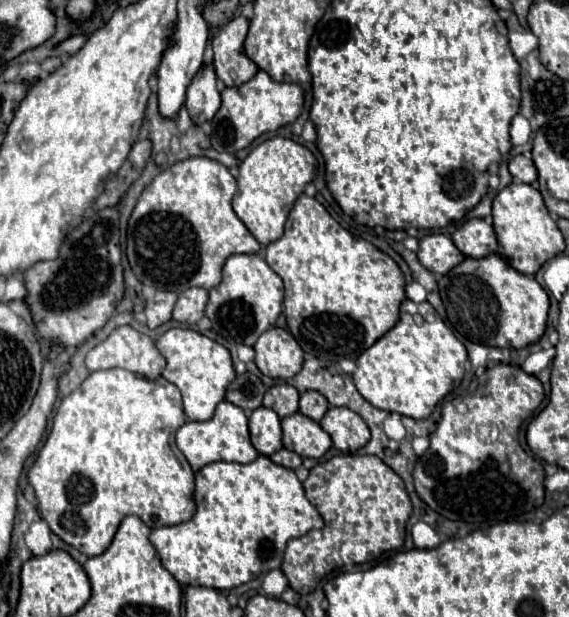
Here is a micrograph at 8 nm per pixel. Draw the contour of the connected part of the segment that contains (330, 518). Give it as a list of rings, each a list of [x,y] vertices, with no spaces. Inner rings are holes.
[[[342,454],[316,464],[304,480],[304,492],[310,504],[320,512],[324,528],[310,530],[286,546],[282,572],[294,592],[308,594],[322,576],[336,568],[352,568],[384,552],[402,548],[412,504],[402,478],[378,456]]]

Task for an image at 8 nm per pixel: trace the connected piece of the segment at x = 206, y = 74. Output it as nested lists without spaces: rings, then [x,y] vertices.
[[[202,68],[192,84],[188,86],[186,94],[186,110],[192,118],[192,122],[198,126],[202,122],[208,122],[214,118],[214,114],[220,108],[220,92],[216,88],[216,74],[214,68]]]

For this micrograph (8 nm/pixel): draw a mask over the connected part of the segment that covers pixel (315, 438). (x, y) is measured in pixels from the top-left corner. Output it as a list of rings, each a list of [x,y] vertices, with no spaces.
[[[296,412],[282,420],[282,444],[302,458],[320,458],[332,446],[332,440],[318,422]]]

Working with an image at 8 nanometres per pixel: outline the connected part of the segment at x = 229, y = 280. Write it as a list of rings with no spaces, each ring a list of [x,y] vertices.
[[[232,254],[224,264],[222,282],[210,290],[206,316],[212,320],[212,330],[226,340],[254,346],[258,336],[276,324],[276,318],[282,310],[282,298],[282,278],[260,254]]]

